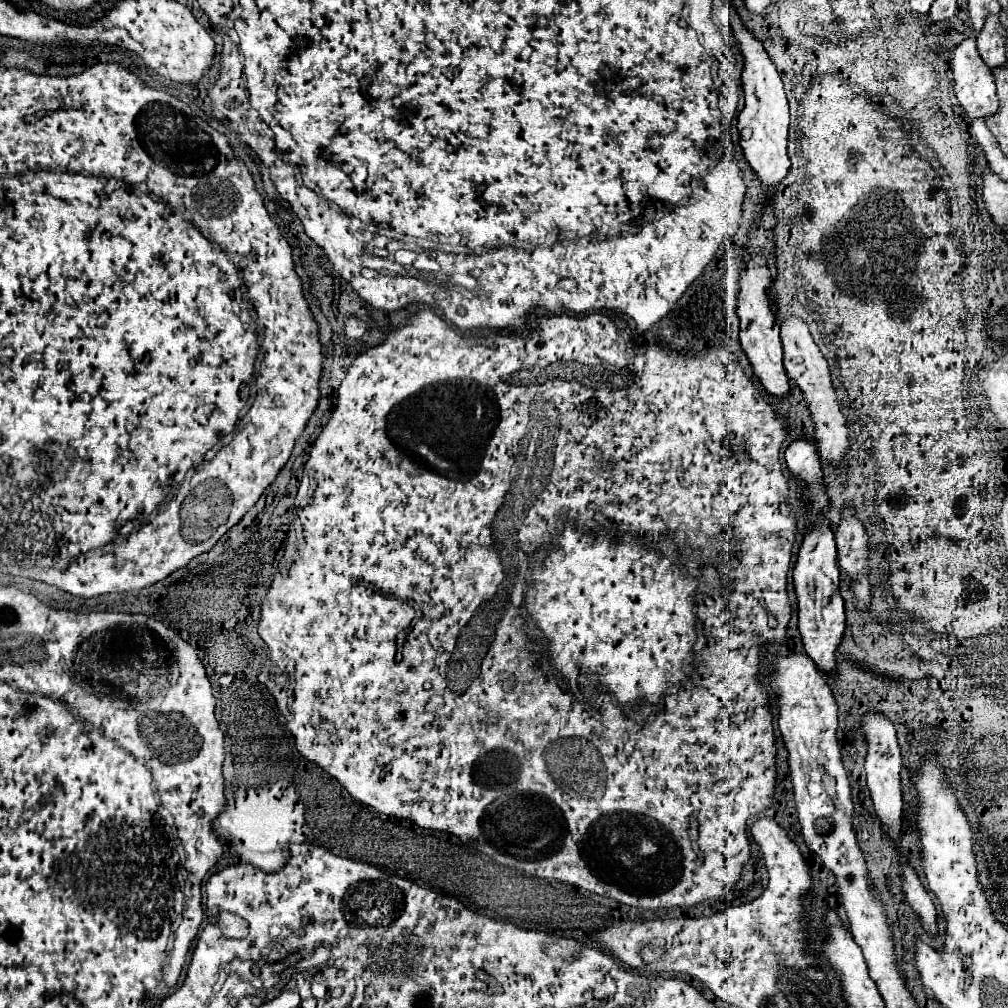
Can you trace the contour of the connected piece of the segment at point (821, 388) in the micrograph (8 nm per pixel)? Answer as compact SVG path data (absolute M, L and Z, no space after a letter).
M790 315L782 321L780 327L780 337L782 337L782 345L784 345L784 367L788 377L792 379L792 383L796 383L802 391L804 397L808 401L808 409L812 413L812 421L816 425L814 431L814 439L818 441L818 453L822 463L842 463L844 461L844 451L848 447L848 433L844 427L844 415L838 409L836 403L836 395L830 383L830 371L828 371L828 363L822 357L818 345L814 343L808 325L804 321L800 321L796 315Z

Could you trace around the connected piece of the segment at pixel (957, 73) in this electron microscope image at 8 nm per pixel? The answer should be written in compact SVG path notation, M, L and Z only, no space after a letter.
M964 39L952 55L954 91L970 117L986 117L998 109L992 69L982 63L976 51L976 39Z

